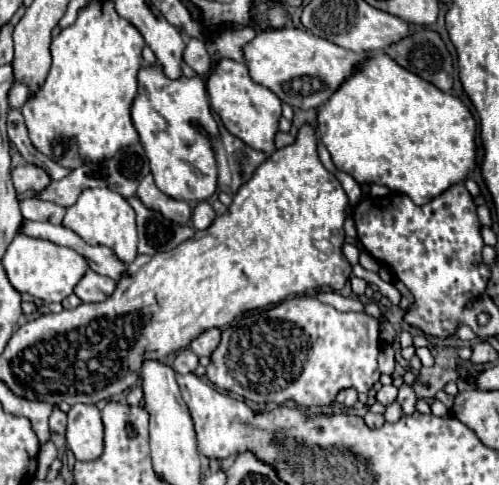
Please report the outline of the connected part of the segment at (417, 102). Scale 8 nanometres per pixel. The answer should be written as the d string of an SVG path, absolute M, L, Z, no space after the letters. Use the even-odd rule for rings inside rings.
M385 53L365 61L357 73L331 95L331 99L317 111L317 127L337 169L349 173L357 183L377 183L395 193L403 193L411 197L415 205L429 203L451 185L465 181L475 169L477 125L467 105L459 97L443 93L435 85L395 65Z

